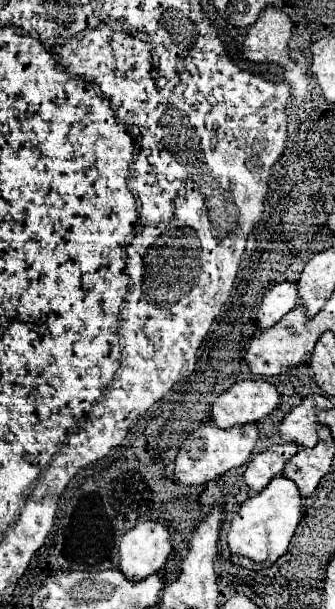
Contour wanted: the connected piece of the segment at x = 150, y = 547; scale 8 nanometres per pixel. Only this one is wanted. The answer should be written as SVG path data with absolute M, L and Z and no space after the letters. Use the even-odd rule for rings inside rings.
M144 521L120 539L118 569L128 581L142 581L160 571L172 551L170 533L162 523Z

